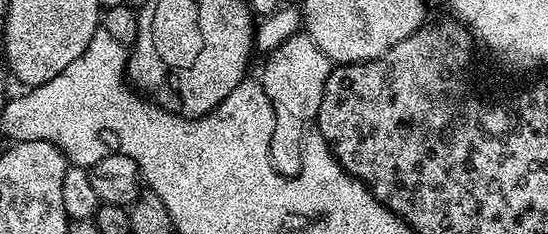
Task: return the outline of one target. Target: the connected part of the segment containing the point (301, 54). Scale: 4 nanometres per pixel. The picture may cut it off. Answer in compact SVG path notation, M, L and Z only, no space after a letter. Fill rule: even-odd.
M305 33L290 35L266 56L263 63L263 92L269 97L275 114L273 137L269 145L271 163L279 175L298 175L303 164L303 138L309 134L307 127L316 122L321 109L321 97L325 93L325 81L332 69L332 61L317 49L317 45Z

